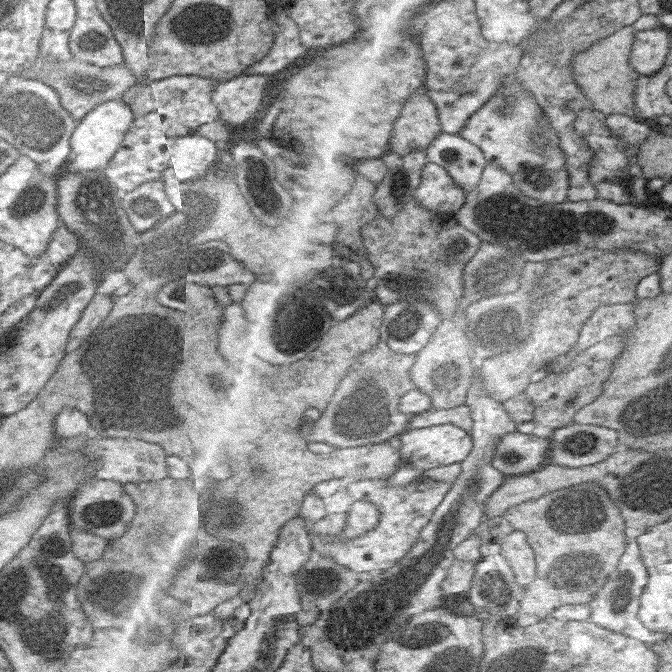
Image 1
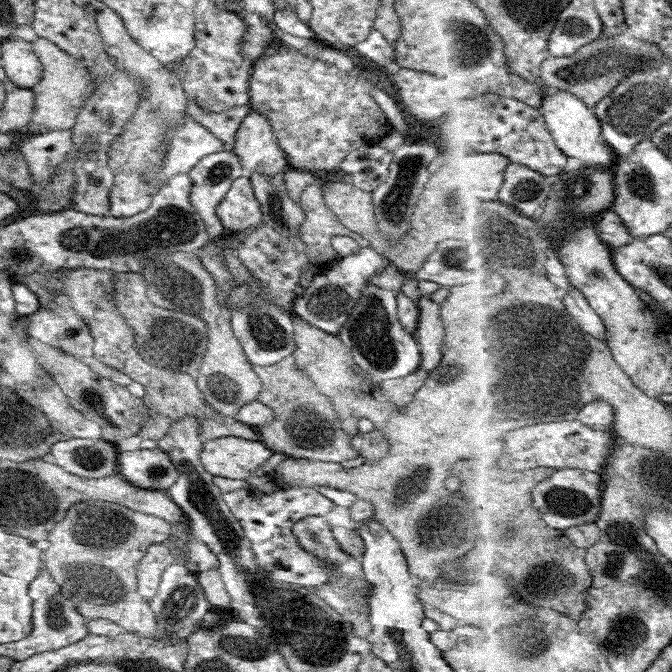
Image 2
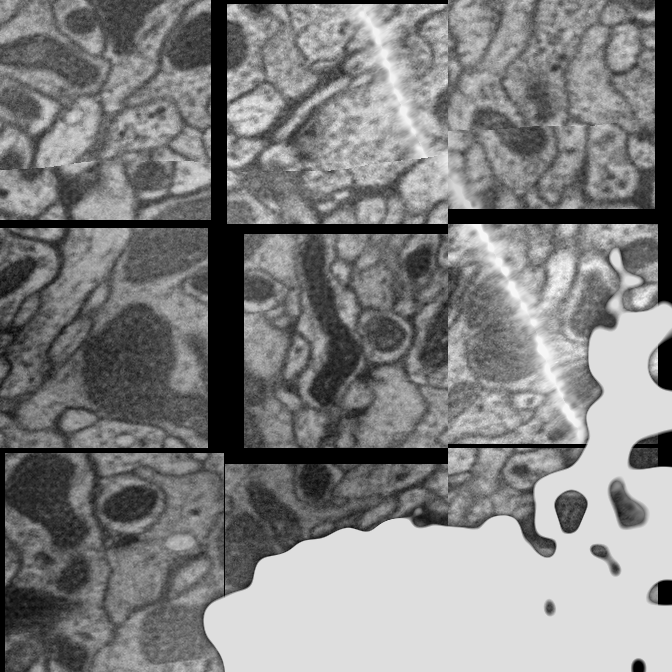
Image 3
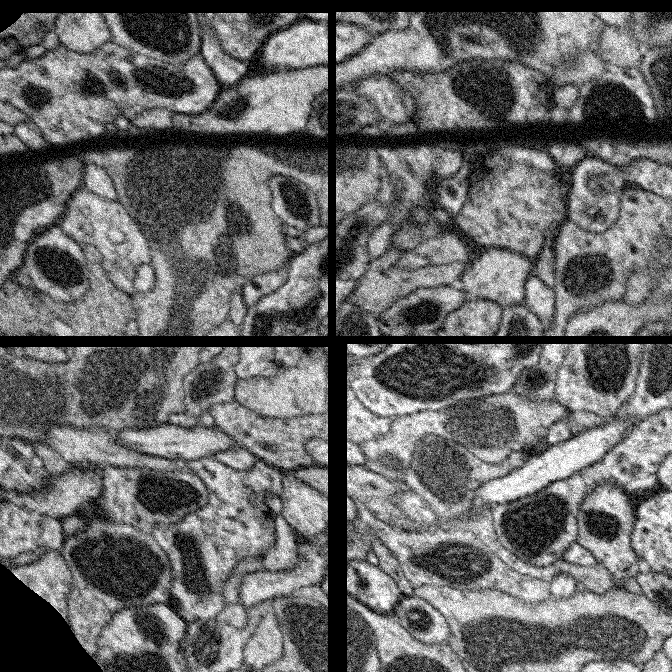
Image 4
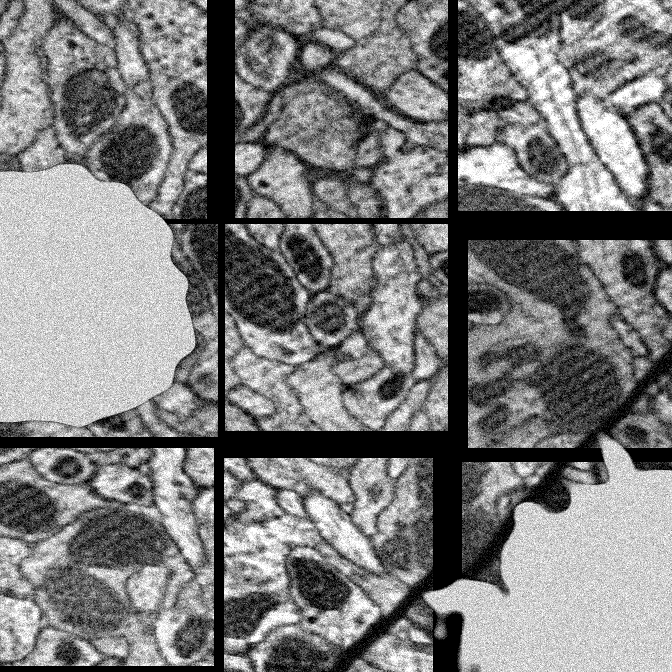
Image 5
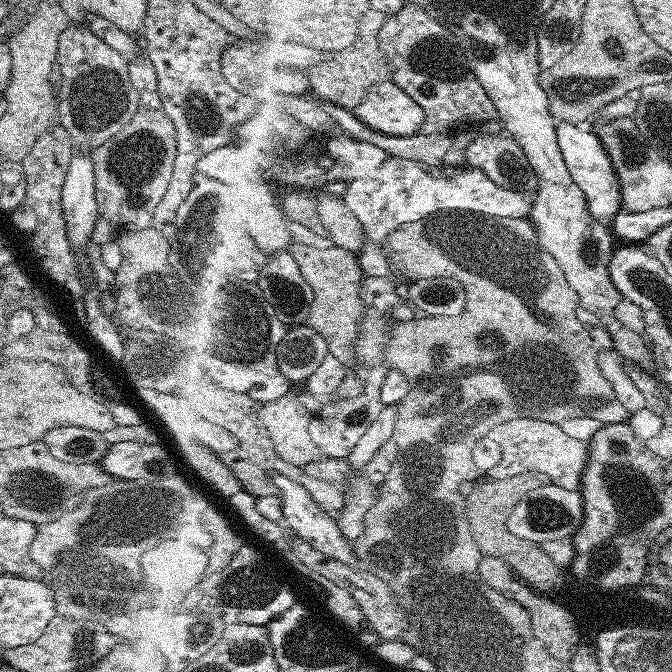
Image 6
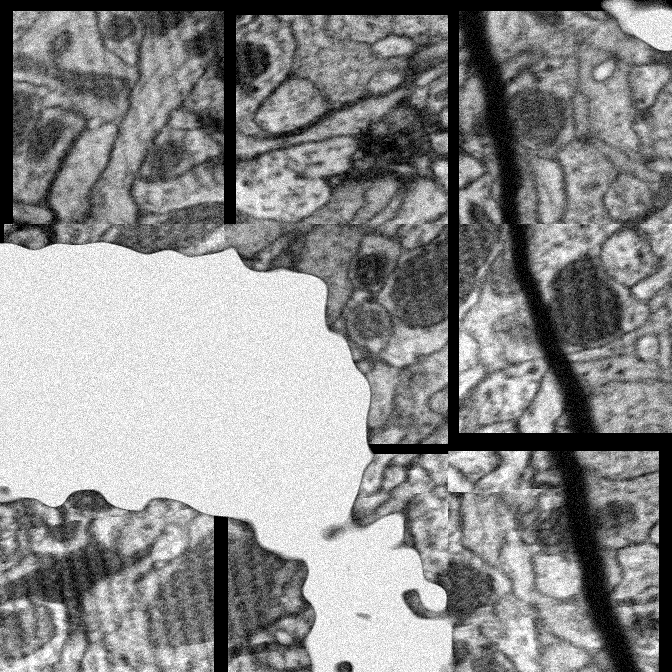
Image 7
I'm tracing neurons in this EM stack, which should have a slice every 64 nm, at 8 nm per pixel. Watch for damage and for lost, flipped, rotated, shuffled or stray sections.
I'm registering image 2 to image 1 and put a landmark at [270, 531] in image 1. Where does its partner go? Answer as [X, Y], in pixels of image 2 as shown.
[403, 544]

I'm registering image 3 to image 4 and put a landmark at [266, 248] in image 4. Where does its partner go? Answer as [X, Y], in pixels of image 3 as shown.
[271, 342]

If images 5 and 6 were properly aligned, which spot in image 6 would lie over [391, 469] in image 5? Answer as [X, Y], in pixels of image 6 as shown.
[377, 465]

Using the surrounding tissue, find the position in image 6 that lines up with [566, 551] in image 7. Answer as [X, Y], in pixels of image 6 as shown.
[158, 537]

